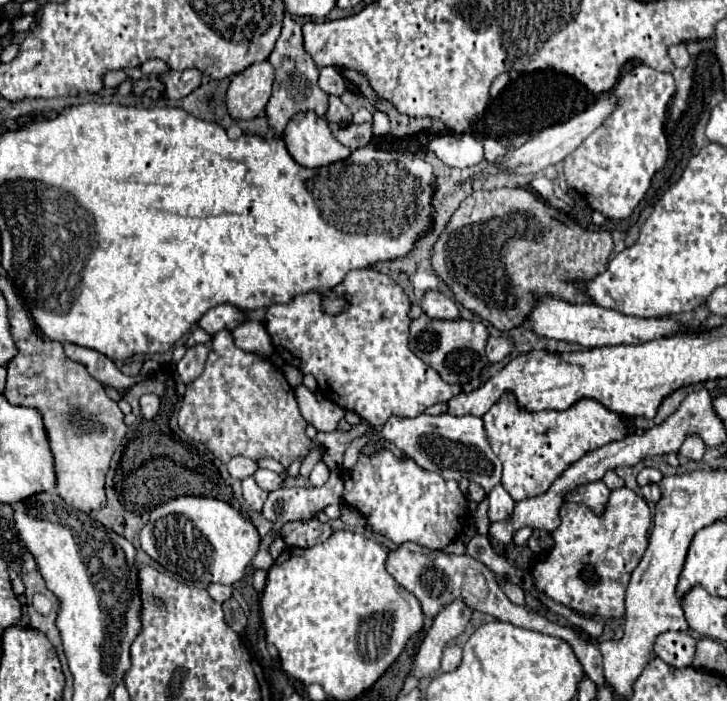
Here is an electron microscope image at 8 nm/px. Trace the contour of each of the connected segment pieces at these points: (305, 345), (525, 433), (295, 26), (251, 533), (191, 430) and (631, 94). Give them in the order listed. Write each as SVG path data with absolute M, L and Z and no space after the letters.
M361 269L361 271L351 271L345 277L345 283L337 287L337 291L351 295L349 307L337 317L329 317L321 311L321 299L317 293L299 295L289 305L271 305L265 313L265 327L277 347L277 353L285 359L287 365L299 369L303 375L313 375L317 379L317 387L321 395L329 397L345 411L357 413L367 423L375 427L383 427L391 415L417 417L427 407L449 401L451 397L463 391L459 383L455 385L445 383L437 375L437 371L425 365L409 349L407 339L409 339L409 325L411 325L411 317L409 317L411 301L397 281L393 281L389 275L383 275L375 269Z
M503 395L501 401L483 415L483 421L491 449L503 463L501 485L515 501L545 493L551 483L583 455L627 437L627 429L619 415L601 407L601 403L593 399L583 399L569 411L527 413L517 409L511 395Z
M289 15L283 19L283 31L281 31L277 43L275 43L273 53L269 55L269 63L275 67L275 85L273 85L273 95L271 95L269 103L267 103L267 111L265 113L267 113L269 125L275 127L277 137L283 135L283 129L285 129L287 121L297 111L315 111L317 115L323 115L327 111L329 95L325 91L321 91L319 85L317 85L319 69L313 63L311 55L303 47L301 25Z
M177 497L165 505L159 505L151 511L149 523L139 533L141 549L163 565L167 571L183 577L185 581L201 581L233 585L245 575L245 567L251 563L259 549L259 533L251 521L247 521L239 511L235 511L229 503L209 497Z
M229 331L213 335L205 371L187 385L179 409L179 427L191 439L201 441L223 463L243 455L253 461L273 457L289 467L295 459L307 457L311 449L321 447L305 435L307 423L299 413L295 391L283 373L267 359L235 347Z
M637 65L631 73L623 75L615 85L621 95L621 107L613 111L605 123L589 135L577 151L565 157L567 185L579 191L587 203L609 219L627 219L651 187L655 171L659 171L669 155L667 137L663 133L665 109L675 93L673 77L655 71L647 65Z

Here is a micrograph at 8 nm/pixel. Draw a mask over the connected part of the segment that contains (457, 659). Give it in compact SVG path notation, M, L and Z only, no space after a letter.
M447 645L441 657L441 671L449 673L455 671L459 665L461 665L461 649L457 645Z

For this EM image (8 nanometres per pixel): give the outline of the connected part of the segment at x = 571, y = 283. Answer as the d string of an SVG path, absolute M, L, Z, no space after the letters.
M495 189L473 191L461 201L439 241L433 245L431 263L465 309L489 321L497 331L511 331L523 325L535 303L545 297L561 299L571 305L593 303L585 293L585 283L605 271L611 249L613 239L609 231L583 229L563 211L543 203L527 189Z

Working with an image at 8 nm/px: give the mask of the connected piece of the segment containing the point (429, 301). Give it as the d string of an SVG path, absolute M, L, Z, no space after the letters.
M427 291L421 301L421 307L433 319L447 319L447 321L461 319L457 303L439 291Z

